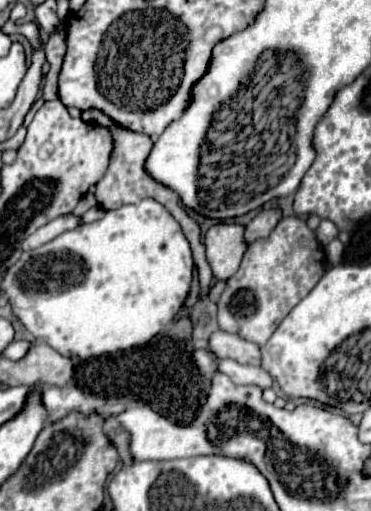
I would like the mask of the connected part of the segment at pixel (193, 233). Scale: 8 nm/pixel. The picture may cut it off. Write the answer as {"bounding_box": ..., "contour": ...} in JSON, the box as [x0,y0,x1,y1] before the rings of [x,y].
{"bounding_box":[96,124,212,294],"contour":[[[116,124],[112,126],[112,138],[114,138],[114,150],[110,154],[110,166],[108,166],[104,178],[96,184],[96,200],[98,200],[98,204],[104,210],[116,210],[116,208],[120,208],[124,204],[138,204],[144,198],[154,198],[156,202],[160,202],[178,220],[178,224],[182,226],[182,230],[184,230],[184,234],[186,234],[186,238],[188,238],[188,242],[192,246],[192,252],[194,252],[194,264],[198,268],[198,280],[200,280],[202,292],[208,294],[208,286],[212,282],[212,274],[210,274],[210,266],[206,264],[206,256],[204,256],[204,246],[200,242],[198,224],[186,214],[186,210],[180,204],[180,198],[170,188],[154,182],[144,170],[146,156],[152,150],[152,138],[146,138],[146,134],[134,134],[134,132],[130,132],[126,128],[120,128]]]}

